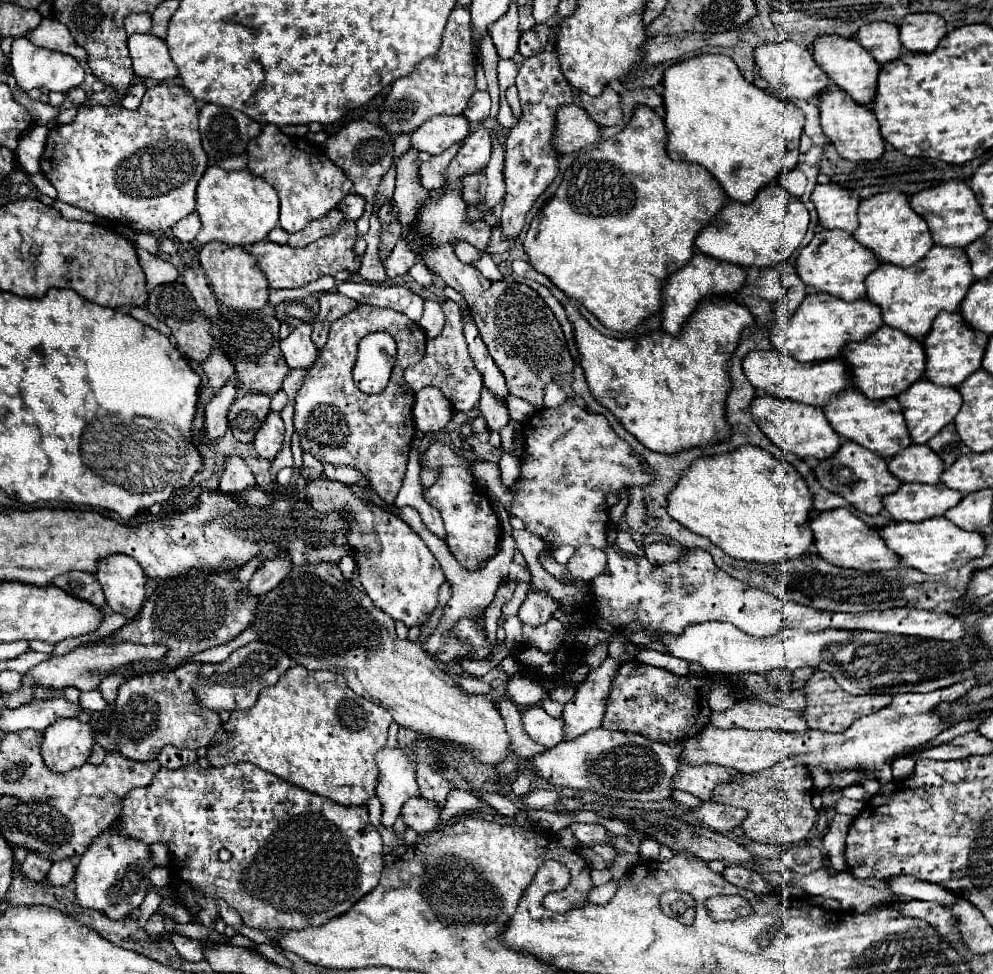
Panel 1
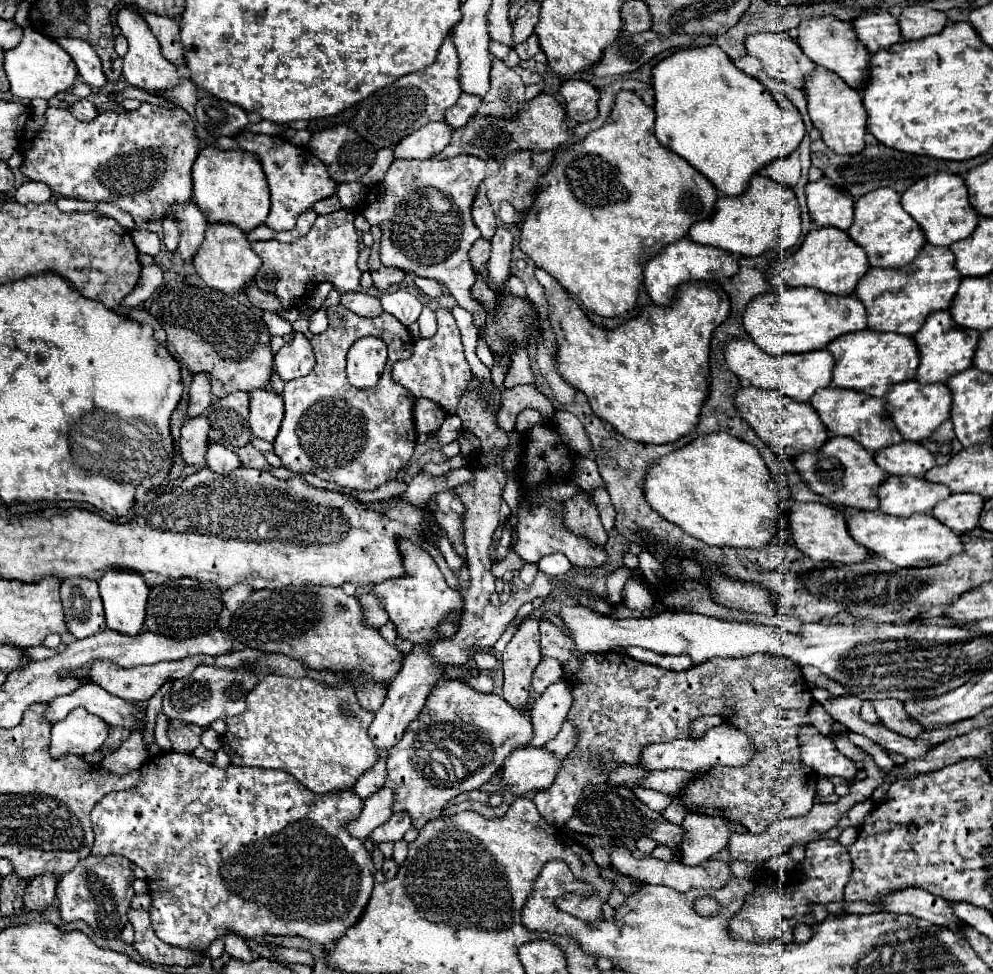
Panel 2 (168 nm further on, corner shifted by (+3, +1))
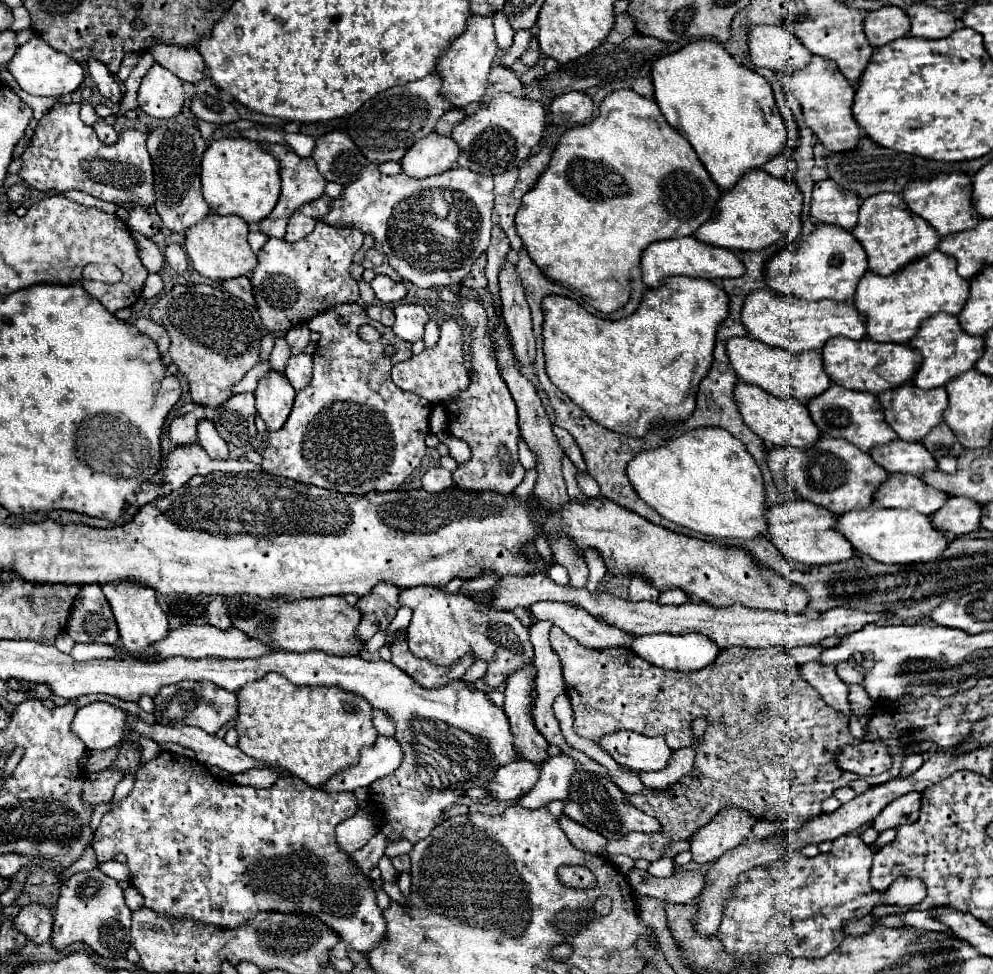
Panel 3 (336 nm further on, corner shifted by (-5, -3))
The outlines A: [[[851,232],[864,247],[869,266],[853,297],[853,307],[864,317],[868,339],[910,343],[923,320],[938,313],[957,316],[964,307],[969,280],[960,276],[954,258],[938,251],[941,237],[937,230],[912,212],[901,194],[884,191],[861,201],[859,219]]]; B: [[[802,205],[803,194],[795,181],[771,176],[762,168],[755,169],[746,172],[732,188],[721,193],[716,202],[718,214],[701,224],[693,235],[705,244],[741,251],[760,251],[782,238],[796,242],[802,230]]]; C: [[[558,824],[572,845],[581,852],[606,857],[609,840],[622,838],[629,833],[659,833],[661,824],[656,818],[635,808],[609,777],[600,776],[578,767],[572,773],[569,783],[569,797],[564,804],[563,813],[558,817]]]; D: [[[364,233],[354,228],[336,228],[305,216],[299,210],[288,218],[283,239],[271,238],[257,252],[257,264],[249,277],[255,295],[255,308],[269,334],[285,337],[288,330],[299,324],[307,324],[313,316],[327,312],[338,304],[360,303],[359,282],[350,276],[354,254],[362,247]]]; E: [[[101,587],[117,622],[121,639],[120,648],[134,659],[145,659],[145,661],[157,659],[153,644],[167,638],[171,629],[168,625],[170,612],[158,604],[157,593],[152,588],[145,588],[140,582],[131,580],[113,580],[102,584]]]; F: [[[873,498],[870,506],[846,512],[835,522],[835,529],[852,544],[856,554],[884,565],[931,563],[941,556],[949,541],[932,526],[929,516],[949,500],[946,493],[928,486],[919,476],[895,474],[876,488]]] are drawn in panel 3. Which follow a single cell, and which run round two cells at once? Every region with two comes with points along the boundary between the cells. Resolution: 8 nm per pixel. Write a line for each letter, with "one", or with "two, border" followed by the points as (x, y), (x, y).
A: two, border (937, 249), (913, 259), (888, 275), (869, 271)
B: one
C: two, border (563, 814), (597, 831), (608, 840)
D: two, border (317, 221), (315, 226), (305, 236), (296, 241), (290, 242), (282, 239)
E: one
F: two, border (874, 502), (889, 508), (916, 509), (928, 516)

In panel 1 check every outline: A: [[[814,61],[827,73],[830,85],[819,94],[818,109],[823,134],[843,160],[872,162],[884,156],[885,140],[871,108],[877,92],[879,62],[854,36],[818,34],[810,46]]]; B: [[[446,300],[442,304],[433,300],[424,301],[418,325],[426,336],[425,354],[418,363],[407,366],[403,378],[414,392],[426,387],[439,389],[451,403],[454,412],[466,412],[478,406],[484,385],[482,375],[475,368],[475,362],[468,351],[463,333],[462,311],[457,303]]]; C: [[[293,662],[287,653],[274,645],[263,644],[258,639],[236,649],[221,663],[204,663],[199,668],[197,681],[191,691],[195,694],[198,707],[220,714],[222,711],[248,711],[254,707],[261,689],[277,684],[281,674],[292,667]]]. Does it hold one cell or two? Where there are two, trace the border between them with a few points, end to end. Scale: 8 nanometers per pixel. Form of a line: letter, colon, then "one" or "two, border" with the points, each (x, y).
A: two, border (831, 81), (834, 81), (855, 100), (870, 107)
B: two, border (441, 304), (444, 317), (442, 329), (435, 336), (426, 338)
C: one

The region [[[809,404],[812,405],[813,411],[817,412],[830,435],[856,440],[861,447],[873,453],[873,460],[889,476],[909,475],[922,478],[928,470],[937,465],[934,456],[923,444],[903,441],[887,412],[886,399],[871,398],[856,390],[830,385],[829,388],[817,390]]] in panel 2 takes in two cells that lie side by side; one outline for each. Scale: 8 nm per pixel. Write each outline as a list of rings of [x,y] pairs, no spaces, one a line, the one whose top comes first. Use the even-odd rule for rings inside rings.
[[[830,385],[829,388],[817,390],[809,400],[809,404],[812,405],[813,411],[817,412],[830,435],[854,439],[871,453],[903,442],[900,432],[887,412],[886,399],[871,398],[856,390]]]
[[[903,441],[873,453],[873,460],[889,476],[917,476],[922,478],[936,466],[936,460],[923,444]]]

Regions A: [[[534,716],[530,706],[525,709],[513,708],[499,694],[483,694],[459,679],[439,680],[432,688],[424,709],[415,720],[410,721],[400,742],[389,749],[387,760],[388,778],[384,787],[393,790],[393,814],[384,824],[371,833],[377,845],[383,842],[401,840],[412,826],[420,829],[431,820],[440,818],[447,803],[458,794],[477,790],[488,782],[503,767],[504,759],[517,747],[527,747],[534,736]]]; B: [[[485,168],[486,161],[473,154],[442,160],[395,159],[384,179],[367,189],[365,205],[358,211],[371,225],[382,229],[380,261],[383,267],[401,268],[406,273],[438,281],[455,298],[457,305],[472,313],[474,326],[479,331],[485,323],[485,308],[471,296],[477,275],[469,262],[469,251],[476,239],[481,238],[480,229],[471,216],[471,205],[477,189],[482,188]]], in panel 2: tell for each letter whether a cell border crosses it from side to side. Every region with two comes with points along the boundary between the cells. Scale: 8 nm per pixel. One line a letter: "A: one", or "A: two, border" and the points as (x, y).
A: two, border (393, 813), (395, 811), (405, 811), (413, 825)
B: one

